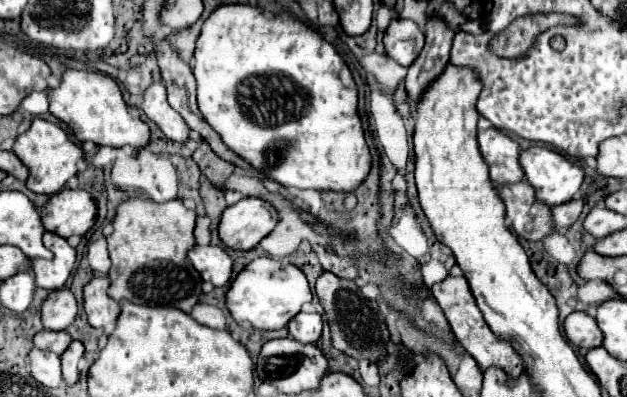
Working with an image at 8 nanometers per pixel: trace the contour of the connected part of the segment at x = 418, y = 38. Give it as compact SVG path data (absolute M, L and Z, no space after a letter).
M394 19L384 33L386 55L400 65L410 65L424 47L424 33L410 19Z

